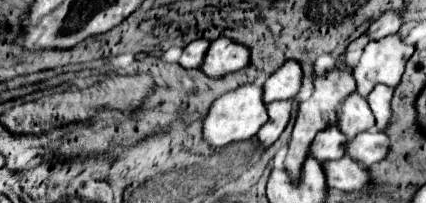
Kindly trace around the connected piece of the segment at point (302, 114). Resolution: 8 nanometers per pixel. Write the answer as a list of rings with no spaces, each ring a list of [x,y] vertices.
[[[336,64],[334,68],[322,72],[322,74],[316,74],[314,76],[314,92],[308,100],[302,100],[298,104],[298,110],[296,110],[296,120],[294,120],[294,130],[292,130],[292,136],[290,136],[290,144],[288,144],[288,154],[286,154],[286,160],[284,160],[284,168],[286,172],[292,176],[292,178],[298,178],[300,176],[300,168],[302,168],[302,162],[306,158],[306,152],[310,150],[310,144],[314,140],[314,136],[324,130],[326,126],[330,124],[336,124],[336,106],[340,106],[340,102],[352,94],[356,90],[356,80],[352,76],[352,68],[348,64]]]

